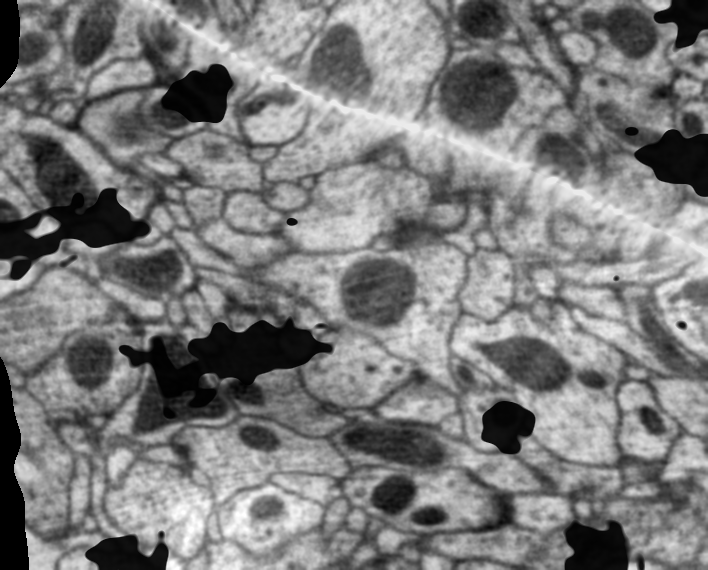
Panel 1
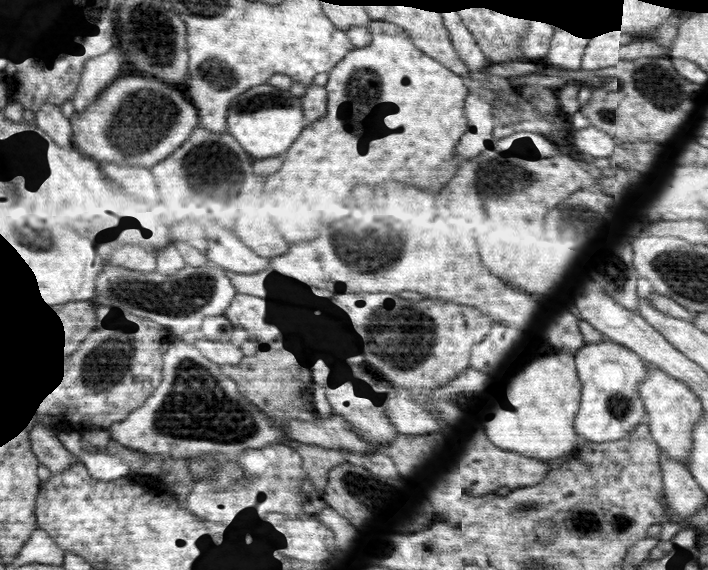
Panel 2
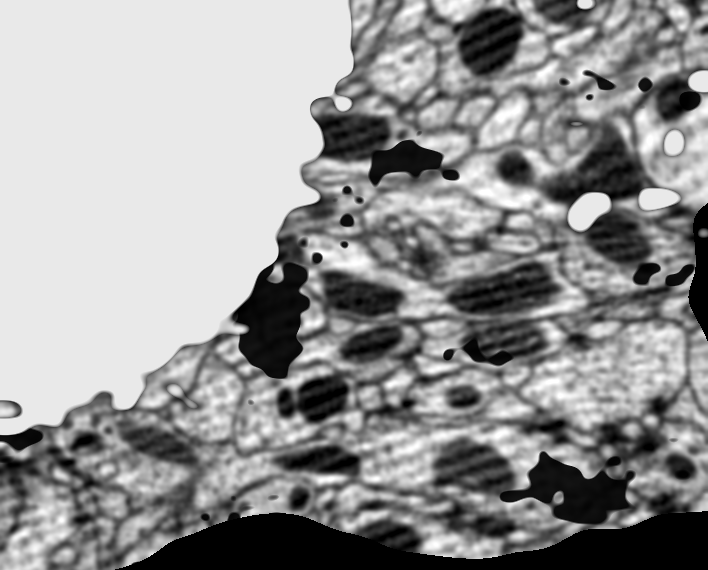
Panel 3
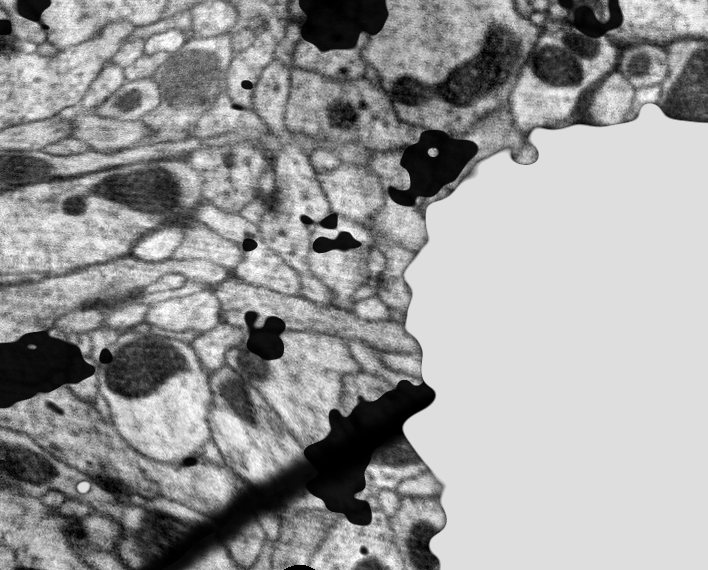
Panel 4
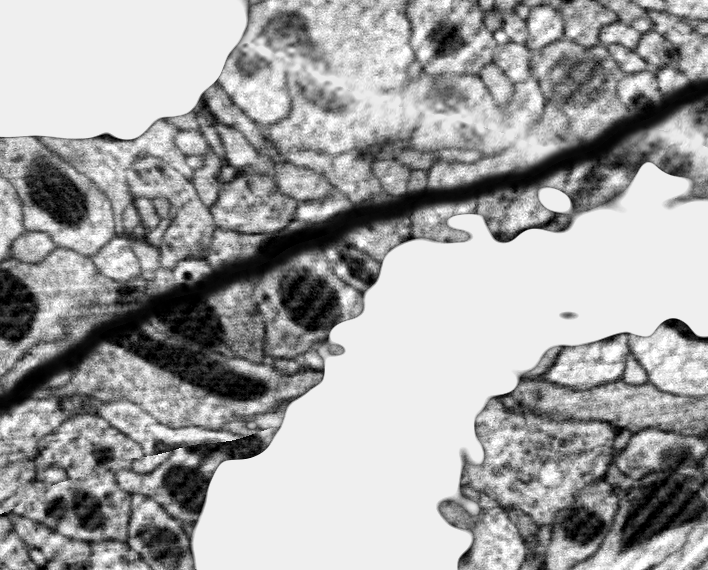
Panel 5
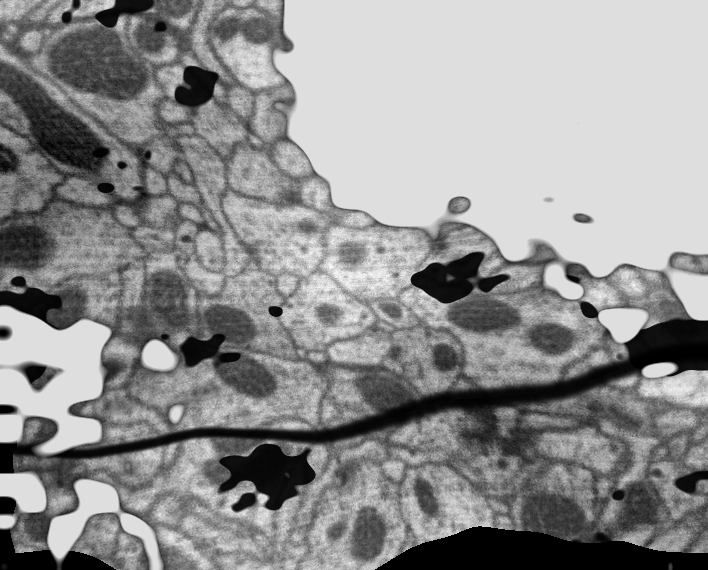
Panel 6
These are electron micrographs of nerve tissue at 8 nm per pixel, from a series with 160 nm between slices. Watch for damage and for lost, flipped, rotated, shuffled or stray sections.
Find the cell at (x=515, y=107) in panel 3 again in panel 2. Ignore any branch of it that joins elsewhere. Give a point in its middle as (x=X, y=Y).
(x=225, y=250)

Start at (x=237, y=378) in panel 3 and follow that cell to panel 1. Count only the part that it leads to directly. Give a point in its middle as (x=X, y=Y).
(x=574, y=481)

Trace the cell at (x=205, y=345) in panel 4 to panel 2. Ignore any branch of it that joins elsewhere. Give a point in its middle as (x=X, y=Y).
(x=671, y=408)

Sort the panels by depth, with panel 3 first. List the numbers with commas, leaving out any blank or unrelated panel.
3, 2, 1, 6, 5, 4

